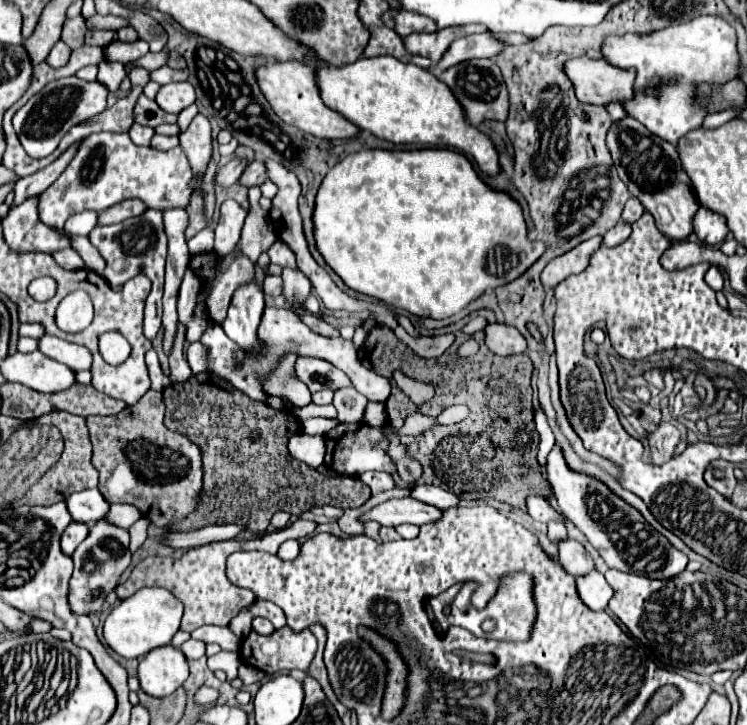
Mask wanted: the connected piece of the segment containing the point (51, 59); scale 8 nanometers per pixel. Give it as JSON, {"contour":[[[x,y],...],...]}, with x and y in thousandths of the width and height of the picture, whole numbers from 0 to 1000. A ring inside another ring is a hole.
{"contour":[[[76,57],[60,84],[63,84],[68,92],[84,92],[84,90],[92,84],[92,76],[95,76],[95,68],[92,68],[84,57]]]}

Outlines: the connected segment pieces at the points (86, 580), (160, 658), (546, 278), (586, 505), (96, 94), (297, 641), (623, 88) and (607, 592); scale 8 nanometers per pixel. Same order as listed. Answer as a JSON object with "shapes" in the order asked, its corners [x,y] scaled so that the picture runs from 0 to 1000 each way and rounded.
{"shapes":[[[[135,716],[119,727],[116,743],[106,749],[106,754],[98,760],[95,768],[100,777],[100,785],[92,801],[92,834],[100,846],[119,846],[138,832],[138,821],[143,821],[157,807],[162,790],[175,777],[173,732]]],[[[224,890],[199,898],[186,914],[189,950],[205,961],[224,961],[253,934],[250,909],[242,895]]],[[[791,327],[786,330],[786,335],[772,338],[770,343],[764,343],[762,349],[743,354],[740,360],[732,363],[732,368],[724,377],[724,390],[730,399],[740,399],[746,396],[754,385],[759,385],[762,379],[775,377],[778,371],[783,371],[788,366],[791,352],[805,341],[805,327]]],[[[746,611],[732,628],[730,647],[748,705],[788,743],[788,749],[802,760],[802,766],[818,785],[871,799],[898,799],[917,788],[920,766],[904,757],[893,741],[877,732],[847,697],[823,683],[807,663],[802,663],[794,655],[767,650],[759,641],[754,622]]],[[[98,103],[98,106],[87,106],[87,109],[63,114],[17,161],[17,175],[25,186],[28,200],[47,219],[63,217],[66,211],[74,208],[74,203],[79,200],[82,189],[92,181],[92,175],[98,175],[100,170],[108,170],[141,150],[143,131],[146,131],[146,123],[138,114],[133,114],[130,109],[111,112]]],[[[382,865],[376,870],[368,870],[360,879],[352,879],[352,876],[344,876],[336,870],[336,876],[331,881],[325,881],[323,912],[336,917],[336,920],[344,920],[355,928],[368,928],[376,923],[406,923],[406,926],[411,926],[419,906],[422,906],[422,898],[424,898],[424,881],[414,868],[408,868],[403,873],[392,873],[387,865]]],[[[772,79],[756,87],[756,101],[770,117],[770,131],[780,142],[813,145],[818,139],[834,142],[847,131],[845,98],[821,92],[810,81]]],[[[802,788],[772,796],[772,818],[791,843],[810,843],[821,823],[821,812]]]]}

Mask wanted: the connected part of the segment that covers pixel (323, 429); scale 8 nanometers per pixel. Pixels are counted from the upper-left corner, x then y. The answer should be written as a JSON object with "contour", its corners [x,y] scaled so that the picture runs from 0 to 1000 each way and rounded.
{"contour":[[[422,575],[422,578],[411,578],[403,583],[406,597],[411,600],[438,600],[443,592],[448,592],[454,581],[451,578],[435,578],[435,575]]]}

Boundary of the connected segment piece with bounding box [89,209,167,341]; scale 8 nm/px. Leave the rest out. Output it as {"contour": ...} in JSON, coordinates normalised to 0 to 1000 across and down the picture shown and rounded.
{"contour":[[[197,288],[191,299],[186,297],[186,299],[175,299],[170,305],[154,308],[154,310],[127,313],[119,321],[119,332],[133,343],[133,349],[143,360],[138,385],[149,396],[163,394],[186,377],[202,385],[205,396],[202,396],[202,410],[197,412],[197,423],[194,423],[191,454],[194,454],[194,465],[205,470],[216,454],[216,407],[218,407],[218,377],[221,377],[221,352],[224,352],[224,327],[218,319],[216,294],[207,288]]]}

